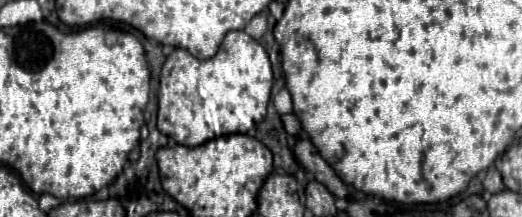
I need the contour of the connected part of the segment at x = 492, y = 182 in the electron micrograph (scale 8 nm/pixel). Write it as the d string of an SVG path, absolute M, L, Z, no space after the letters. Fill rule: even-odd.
M490 168L488 174L486 174L486 180L484 180L484 190L490 192L490 194L496 194L496 192L502 192L504 190L504 184L502 184L502 176L496 168Z

